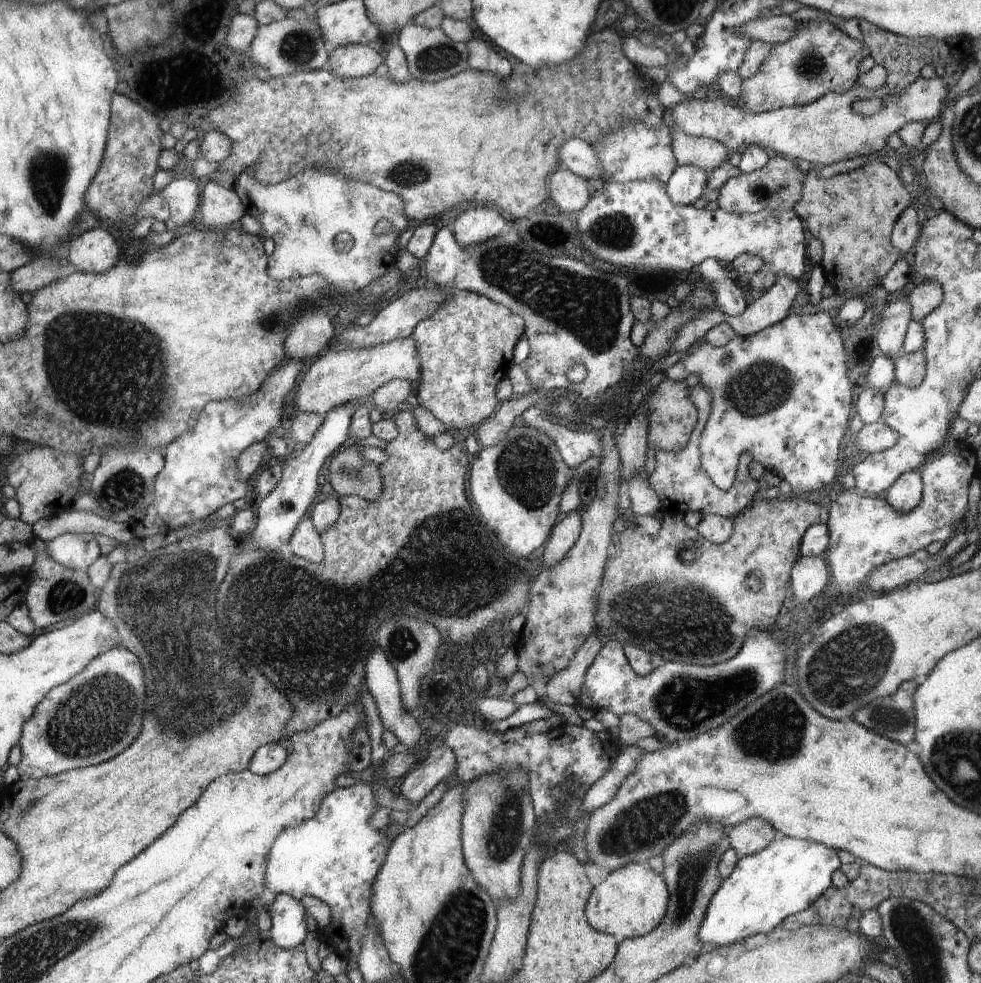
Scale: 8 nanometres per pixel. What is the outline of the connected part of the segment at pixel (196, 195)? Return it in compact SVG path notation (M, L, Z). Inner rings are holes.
M175 178L162 190L154 190L167 200L170 216L165 221L166 230L196 221L201 205L201 194L196 182L190 179Z

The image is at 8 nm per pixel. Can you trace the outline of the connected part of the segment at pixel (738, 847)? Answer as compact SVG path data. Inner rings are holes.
M752 817L740 824L726 827L725 833L731 847L738 855L751 855L780 837L776 828L762 817Z

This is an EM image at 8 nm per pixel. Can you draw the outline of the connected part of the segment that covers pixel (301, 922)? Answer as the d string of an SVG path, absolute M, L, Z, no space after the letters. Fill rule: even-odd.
M286 893L277 894L270 905L268 914L271 916L271 927L268 930L269 938L276 946L283 949L293 949L304 942L308 934L305 920L309 914L300 900Z

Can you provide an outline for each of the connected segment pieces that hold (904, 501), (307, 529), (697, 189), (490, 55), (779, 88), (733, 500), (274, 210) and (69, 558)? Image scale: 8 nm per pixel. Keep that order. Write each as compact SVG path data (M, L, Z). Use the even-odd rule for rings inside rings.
M919 471L904 473L885 492L885 496L885 501L897 513L905 515L914 510L923 497L923 480Z
M308 517L303 518L290 537L288 550L310 563L319 564L323 561L323 544L319 531Z
M678 165L665 184L670 200L677 205L693 205L704 196L707 172L692 165Z
M472 37L467 42L469 50L469 68L480 72L493 72L501 79L509 77L512 72L512 64L495 52L486 42Z
M827 20L801 22L791 39L776 43L760 70L742 83L742 106L755 113L782 107L804 106L828 93L842 94L852 88L860 75L861 60L869 48Z
M698 383L689 390L689 399L697 408L697 421L692 429L690 440L681 451L676 453L662 451L656 454L656 470L648 478L649 485L655 490L669 513L684 515L692 510L702 512L701 516L715 514L735 520L737 515L742 514L751 505L756 494L758 494L758 481L755 481L749 473L753 456L748 451L743 452L739 456L739 465L737 466L737 472L733 474L731 487L728 490L718 488L701 465L701 452L699 449L701 434L710 414L711 393L706 387Z
M322 166L306 167L287 181L273 185L262 184L253 175L253 170L248 169L236 177L233 189L246 207L246 213L255 216L262 224L262 235L275 242L274 252L267 257L267 273L270 278L281 281L320 275L333 286L339 296L356 294L373 280L383 277L391 266L395 266L400 251L397 245L399 236L413 226L405 215L403 202L397 194L367 182L352 180ZM381 220L388 220L392 224L392 232L386 230L387 234L376 233L376 224ZM339 232L348 232L354 238L351 250L339 252L336 249L334 238Z
M68 533L45 541L45 553L69 569L87 569L100 554L100 546L91 534Z

